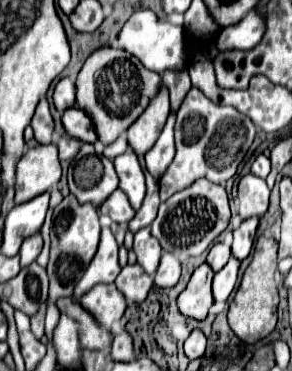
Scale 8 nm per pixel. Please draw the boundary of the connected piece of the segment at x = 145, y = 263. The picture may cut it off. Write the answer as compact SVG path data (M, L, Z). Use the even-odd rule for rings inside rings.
M149 227L141 229L135 233L135 243L133 243L133 251L137 255L137 263L149 273L153 275L157 265L159 265L159 257L161 257L161 247L159 241L149 233Z

